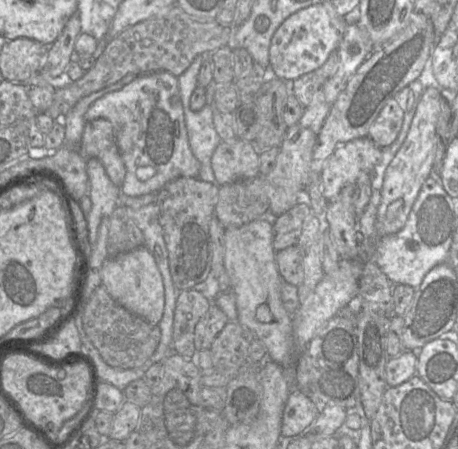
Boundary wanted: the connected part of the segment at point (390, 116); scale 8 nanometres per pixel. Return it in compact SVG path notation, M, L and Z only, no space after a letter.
M390 99L371 125L368 137L380 148L391 145L402 128L403 116L397 101Z

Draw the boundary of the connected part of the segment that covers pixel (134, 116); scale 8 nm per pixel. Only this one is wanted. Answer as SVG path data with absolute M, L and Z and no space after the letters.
M169 72L135 78L122 89L105 94L93 102L84 115L85 123L104 118L113 127L116 144L126 168L126 175L120 191L136 197L157 193L167 183L180 177L198 178L200 163L193 155L188 141L184 109L180 97L178 78Z

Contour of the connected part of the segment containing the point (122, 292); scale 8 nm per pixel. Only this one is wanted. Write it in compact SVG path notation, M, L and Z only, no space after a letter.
M145 246L108 257L100 268L100 277L109 295L119 305L149 323L158 325L164 313L164 285L156 260Z

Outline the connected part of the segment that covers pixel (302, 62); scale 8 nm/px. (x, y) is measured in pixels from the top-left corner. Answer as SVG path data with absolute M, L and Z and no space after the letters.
M317 3L300 9L277 28L269 48L269 68L275 78L293 81L321 67L339 47L348 23L331 7Z

